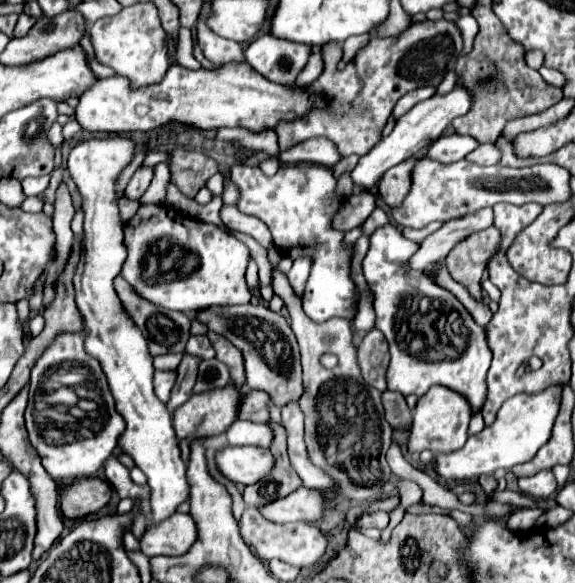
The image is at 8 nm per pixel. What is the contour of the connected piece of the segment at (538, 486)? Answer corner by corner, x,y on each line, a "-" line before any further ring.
541,470
535,476
519,478
519,492
535,500
549,500
557,494
557,482
551,470

